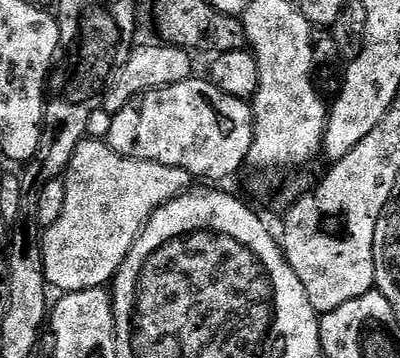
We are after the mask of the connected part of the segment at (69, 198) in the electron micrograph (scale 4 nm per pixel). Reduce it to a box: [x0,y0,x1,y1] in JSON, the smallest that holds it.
[42,139,194,294]

